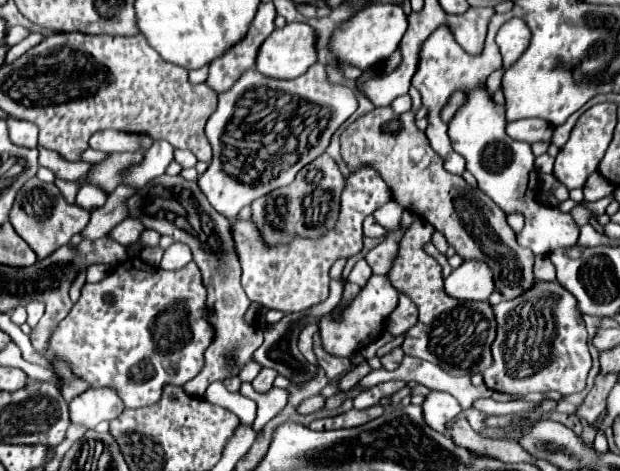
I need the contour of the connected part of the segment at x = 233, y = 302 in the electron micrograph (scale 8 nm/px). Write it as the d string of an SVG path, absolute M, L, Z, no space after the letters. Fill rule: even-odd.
M161 177L149 181L133 197L125 201L131 219L139 219L145 229L153 229L159 235L171 235L173 239L189 245L193 261L203 273L203 283L207 287L207 309L209 321L215 325L215 341L205 351L205 367L197 377L183 385L185 393L191 397L201 397L213 381L229 377L229 373L239 375L241 367L251 359L255 349L263 343L259 327L249 327L243 321L243 313L249 307L249 299L239 283L241 267L233 249L233 239L229 231L229 219L217 213L195 181L185 181L183 177Z

